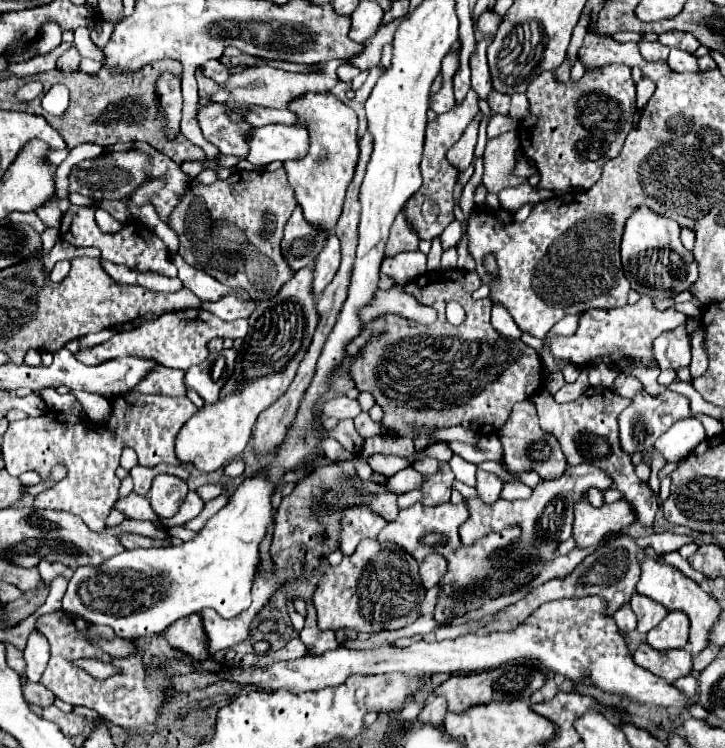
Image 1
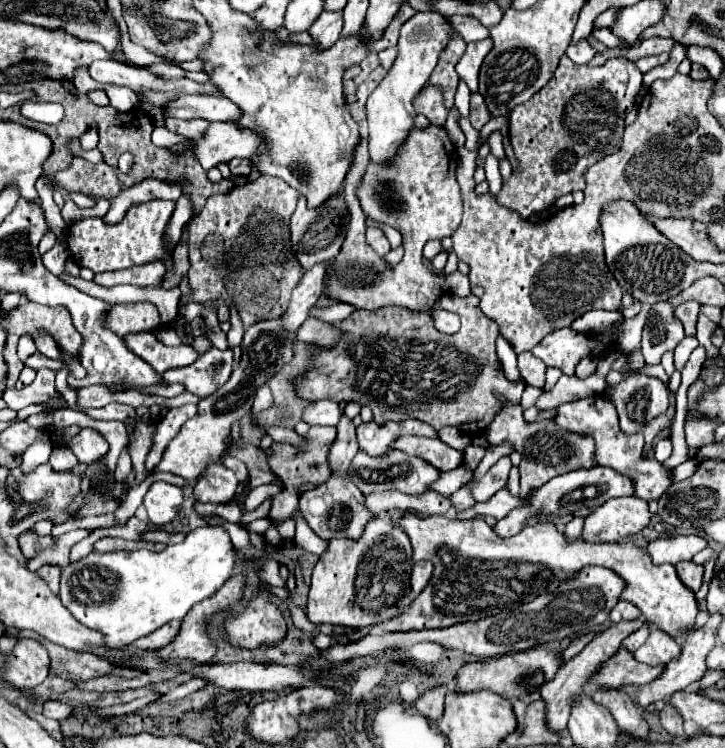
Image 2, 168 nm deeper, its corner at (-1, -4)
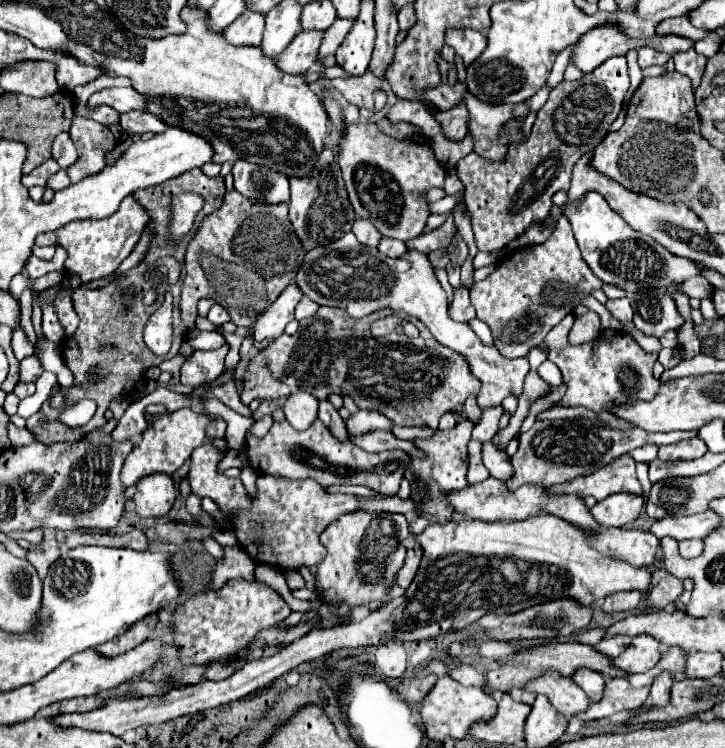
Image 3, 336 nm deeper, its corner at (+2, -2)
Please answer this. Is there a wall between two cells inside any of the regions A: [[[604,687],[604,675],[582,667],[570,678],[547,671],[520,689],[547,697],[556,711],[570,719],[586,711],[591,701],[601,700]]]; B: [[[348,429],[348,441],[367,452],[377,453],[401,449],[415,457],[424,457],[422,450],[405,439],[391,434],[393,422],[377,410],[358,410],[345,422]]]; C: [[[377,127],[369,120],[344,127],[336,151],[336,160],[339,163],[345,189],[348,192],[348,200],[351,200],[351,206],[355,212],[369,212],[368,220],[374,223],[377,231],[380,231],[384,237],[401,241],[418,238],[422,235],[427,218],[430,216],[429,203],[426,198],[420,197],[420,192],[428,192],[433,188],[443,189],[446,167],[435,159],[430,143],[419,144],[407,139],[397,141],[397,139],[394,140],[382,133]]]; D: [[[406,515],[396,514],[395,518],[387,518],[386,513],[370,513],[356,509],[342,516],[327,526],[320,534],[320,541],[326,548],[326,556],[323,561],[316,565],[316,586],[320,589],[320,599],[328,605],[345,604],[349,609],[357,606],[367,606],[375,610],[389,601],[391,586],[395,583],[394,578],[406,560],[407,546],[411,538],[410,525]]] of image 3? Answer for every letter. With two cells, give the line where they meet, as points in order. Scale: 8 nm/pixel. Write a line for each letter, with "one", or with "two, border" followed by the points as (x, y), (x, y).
A: two, border (571, 677), (570, 679), (591, 700)
B: two, border (389, 431), (385, 429), (372, 429), (358, 435), (348, 434)
C: one
D: one

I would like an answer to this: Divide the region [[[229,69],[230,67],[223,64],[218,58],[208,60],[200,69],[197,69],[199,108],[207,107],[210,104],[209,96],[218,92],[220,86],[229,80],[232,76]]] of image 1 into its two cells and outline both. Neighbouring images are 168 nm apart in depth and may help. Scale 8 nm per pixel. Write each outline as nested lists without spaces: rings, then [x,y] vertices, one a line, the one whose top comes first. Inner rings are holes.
[[[218,58],[208,60],[200,68],[205,77],[211,78],[219,86],[223,86],[232,76],[229,73],[230,67],[223,64]]]
[[[197,69],[196,71],[196,79],[198,83],[198,95],[199,95],[199,108],[207,107],[210,104],[210,100],[208,99],[210,95],[218,92],[220,86],[215,83],[211,78],[207,78],[202,74],[202,70]]]

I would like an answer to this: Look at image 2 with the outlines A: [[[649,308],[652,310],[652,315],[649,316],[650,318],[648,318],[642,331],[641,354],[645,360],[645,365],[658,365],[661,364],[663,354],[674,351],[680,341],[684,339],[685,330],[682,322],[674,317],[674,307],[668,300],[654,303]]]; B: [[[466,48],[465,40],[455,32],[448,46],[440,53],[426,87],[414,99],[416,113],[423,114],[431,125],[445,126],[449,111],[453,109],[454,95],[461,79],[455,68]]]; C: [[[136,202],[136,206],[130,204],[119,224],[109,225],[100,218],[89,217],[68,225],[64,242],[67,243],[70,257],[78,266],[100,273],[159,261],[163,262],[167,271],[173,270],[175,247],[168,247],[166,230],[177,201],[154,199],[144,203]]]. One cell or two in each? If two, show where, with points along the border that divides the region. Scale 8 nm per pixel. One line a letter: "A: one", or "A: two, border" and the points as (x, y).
A: one
B: two, border (427, 85), (435, 84), (441, 88), (443, 103), (449, 110)
C: one

